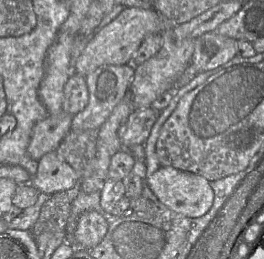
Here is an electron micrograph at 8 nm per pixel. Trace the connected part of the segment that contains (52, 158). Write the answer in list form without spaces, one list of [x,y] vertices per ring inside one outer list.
[[[52,151],[37,161],[37,171],[30,184],[40,193],[52,195],[71,189],[80,180],[73,168]]]

